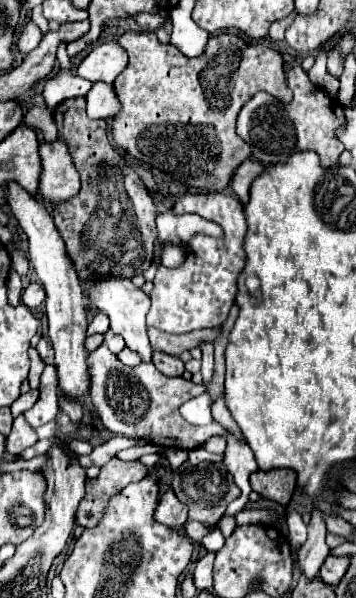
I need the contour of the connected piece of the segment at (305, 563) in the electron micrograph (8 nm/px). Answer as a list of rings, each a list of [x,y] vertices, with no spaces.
[[[314,508],[312,520],[308,526],[308,540],[302,544],[302,548],[298,552],[298,566],[300,566],[302,574],[306,574],[308,578],[314,578],[314,574],[318,574],[318,570],[328,554],[330,554],[330,548],[326,544],[324,512],[320,508]]]

